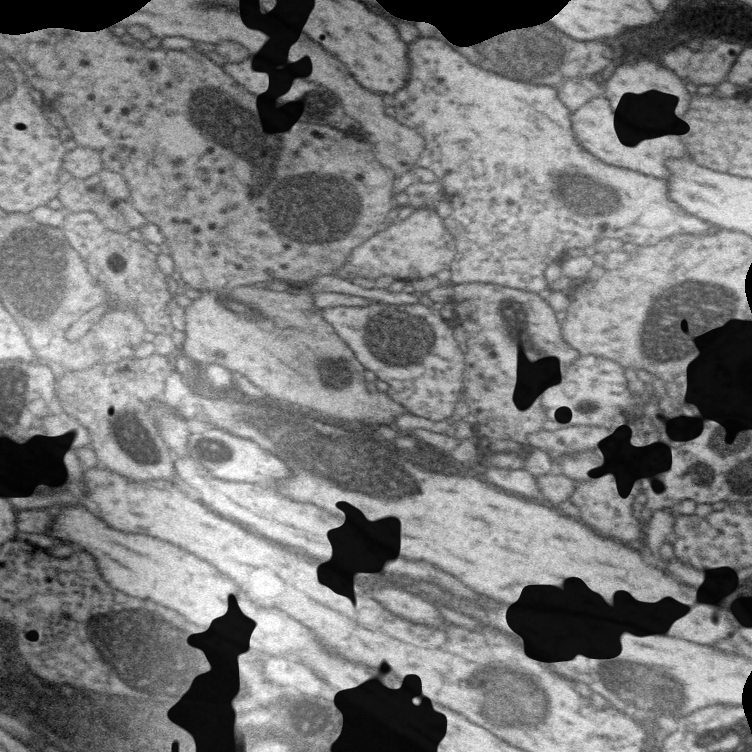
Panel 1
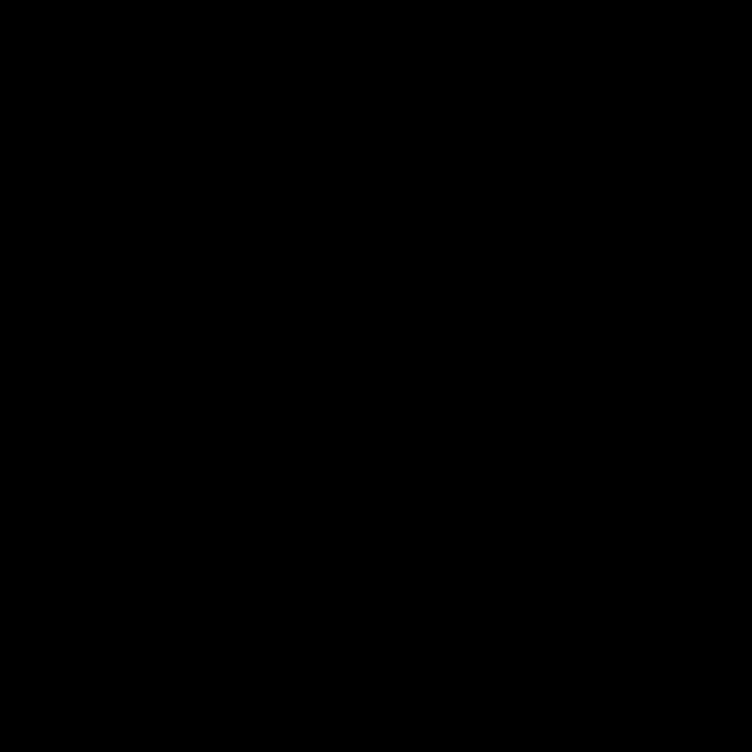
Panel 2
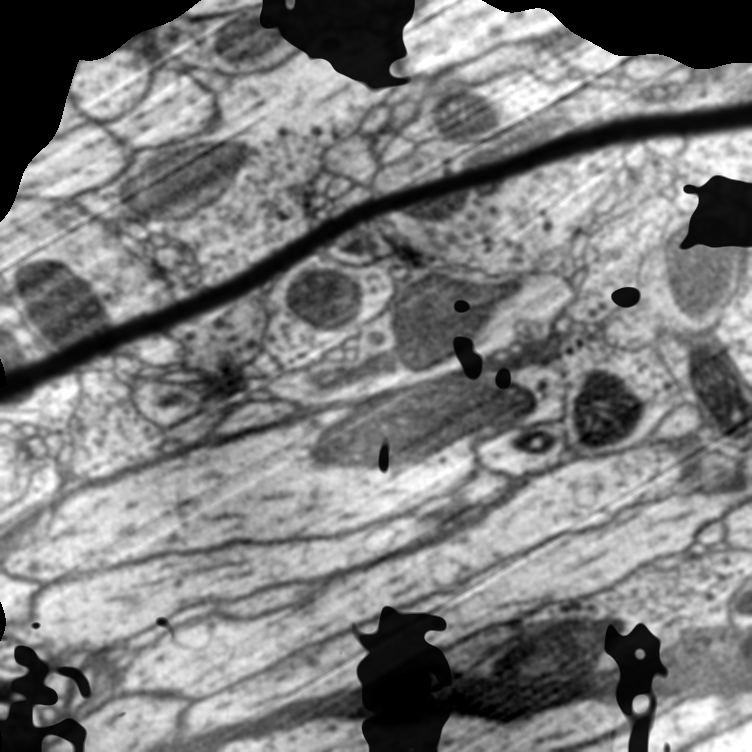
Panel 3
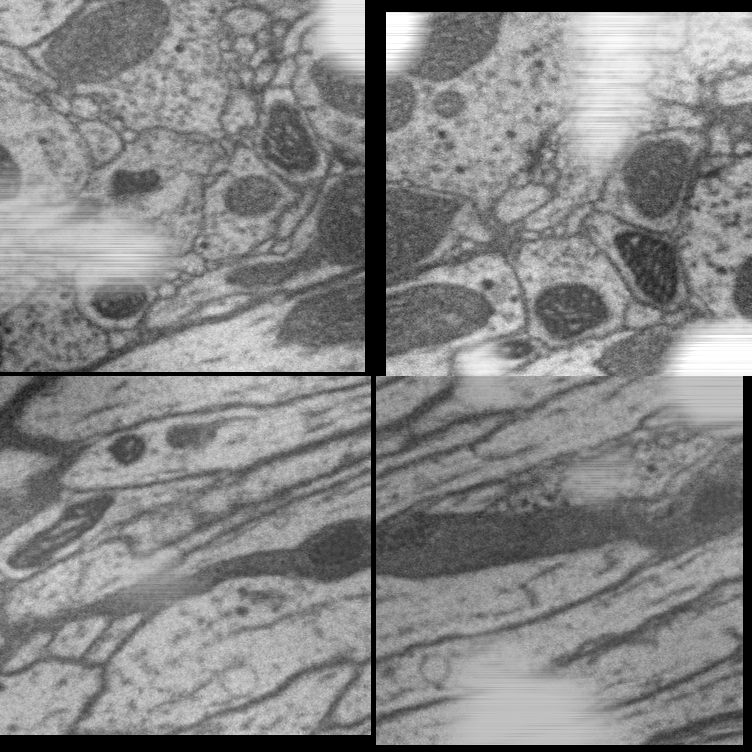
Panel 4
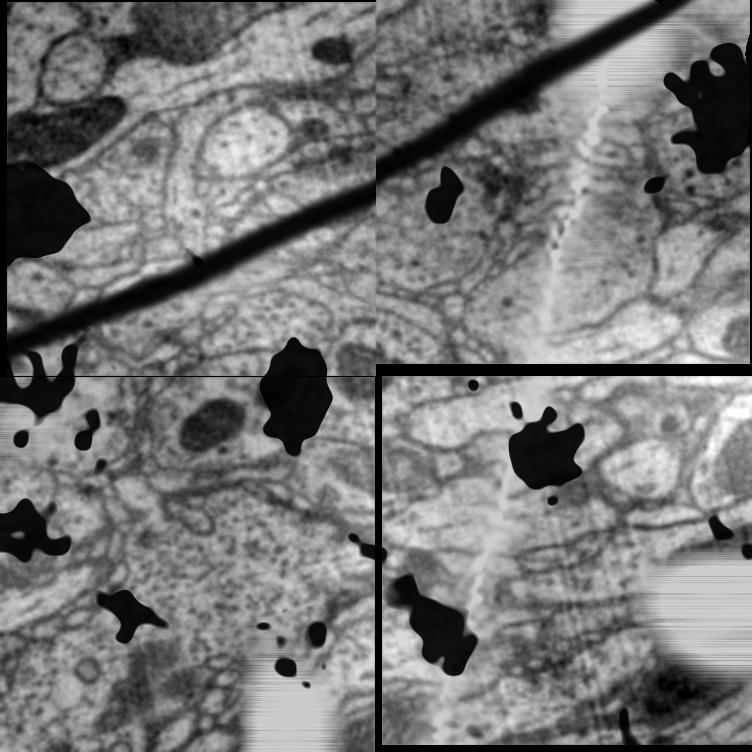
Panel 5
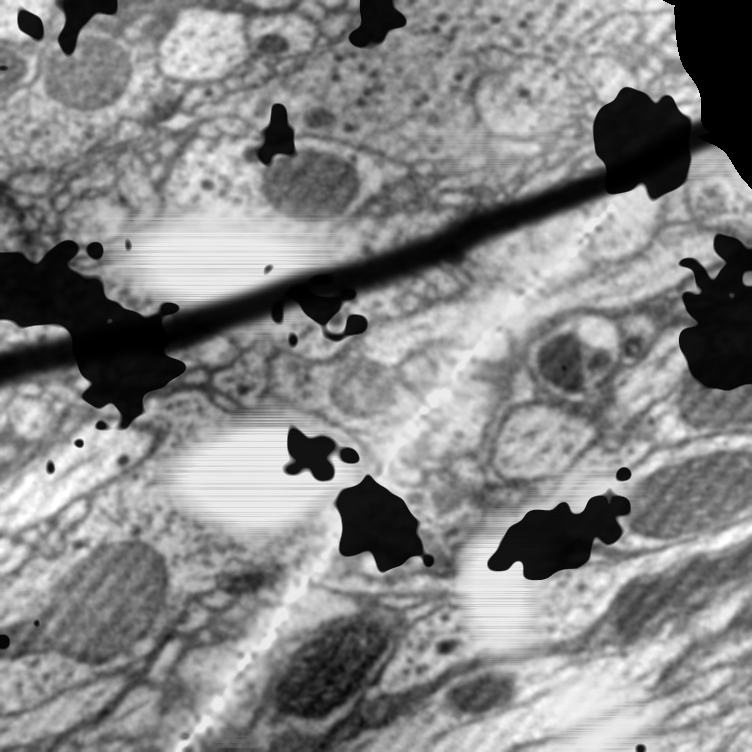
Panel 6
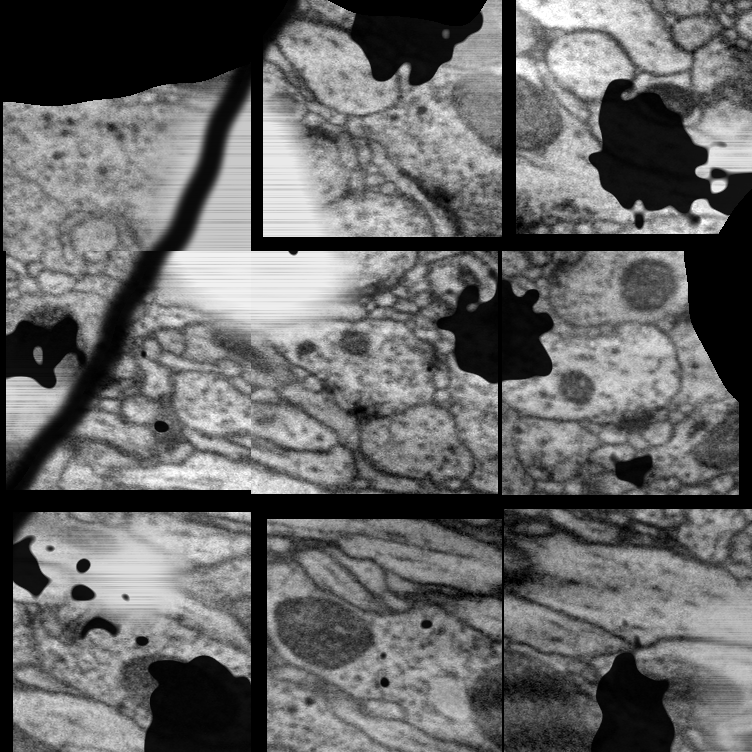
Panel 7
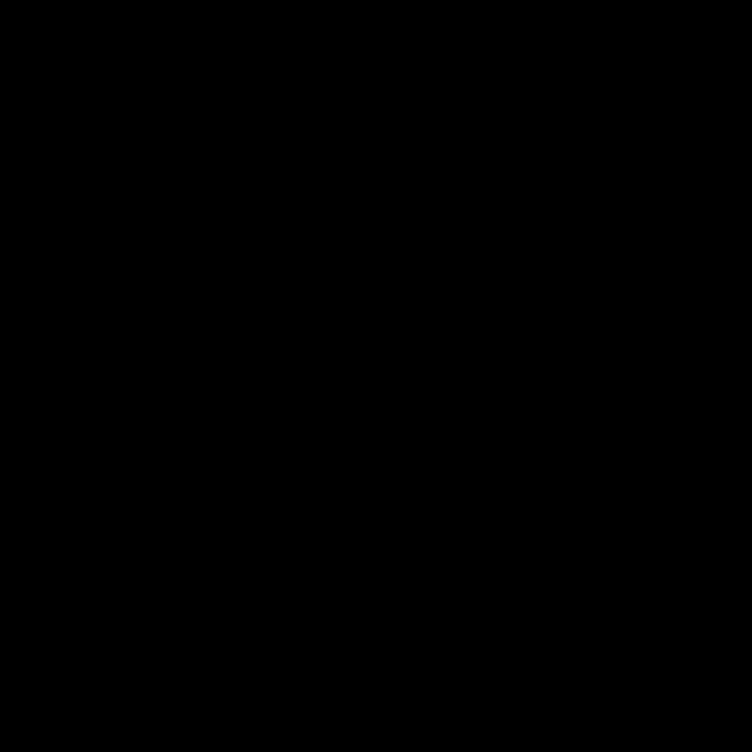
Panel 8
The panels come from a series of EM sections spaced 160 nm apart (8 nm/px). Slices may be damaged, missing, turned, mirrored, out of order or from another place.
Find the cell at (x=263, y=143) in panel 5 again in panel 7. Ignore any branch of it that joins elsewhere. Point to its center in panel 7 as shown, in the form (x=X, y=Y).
(x=343, y=72)

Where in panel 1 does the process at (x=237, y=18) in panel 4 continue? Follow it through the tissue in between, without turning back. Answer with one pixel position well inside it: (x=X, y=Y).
(x=171, y=9)

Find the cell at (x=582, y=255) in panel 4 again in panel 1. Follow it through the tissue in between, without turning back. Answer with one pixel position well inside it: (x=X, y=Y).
(x=111, y=400)

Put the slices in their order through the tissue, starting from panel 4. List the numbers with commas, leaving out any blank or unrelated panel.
4, 3, 1, 7, 6, 5

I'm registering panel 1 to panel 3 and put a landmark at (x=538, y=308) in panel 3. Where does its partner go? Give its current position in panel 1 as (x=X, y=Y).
(x=198, y=318)

